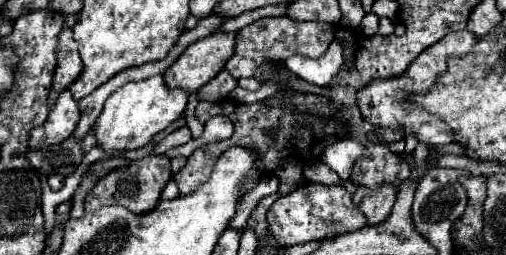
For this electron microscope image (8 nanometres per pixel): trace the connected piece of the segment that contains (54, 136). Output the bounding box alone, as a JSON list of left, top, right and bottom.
[28,90,80,150]

